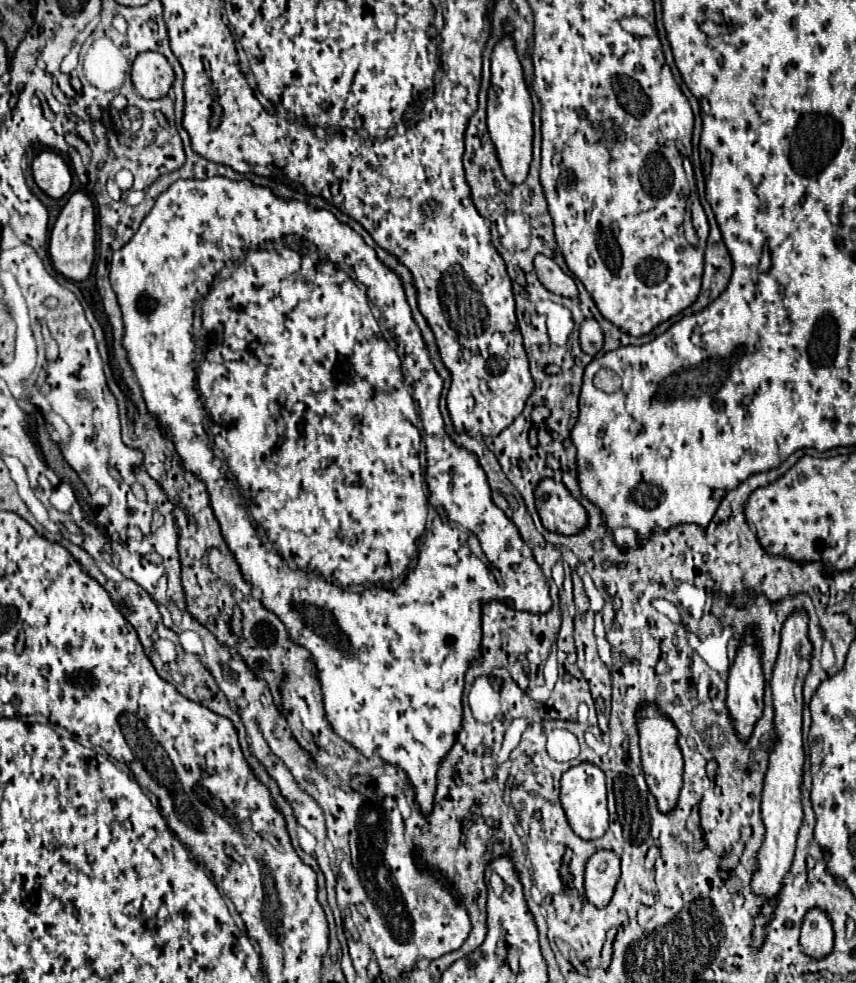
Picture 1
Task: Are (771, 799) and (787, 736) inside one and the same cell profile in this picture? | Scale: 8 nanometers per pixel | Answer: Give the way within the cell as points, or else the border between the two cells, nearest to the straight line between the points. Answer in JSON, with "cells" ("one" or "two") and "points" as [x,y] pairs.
{"cells":"one","points":[[785,769]]}

